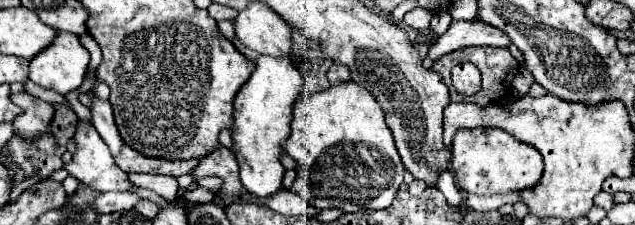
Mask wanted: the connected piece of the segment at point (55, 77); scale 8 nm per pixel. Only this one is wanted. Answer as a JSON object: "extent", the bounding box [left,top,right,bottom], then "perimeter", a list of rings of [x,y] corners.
{"extent":[29,32,89,94],"perimeter":[[[57,32],[51,46],[29,60],[29,80],[59,94],[77,90],[89,68],[89,52],[71,32]]]}

